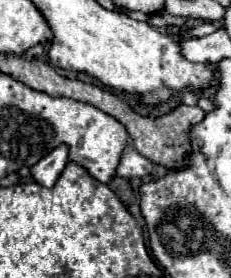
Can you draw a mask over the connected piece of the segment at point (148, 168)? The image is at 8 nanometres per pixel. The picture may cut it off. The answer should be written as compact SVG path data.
M131 144L125 146L119 166L117 166L117 176L123 178L145 178L153 172L153 162L141 156Z

